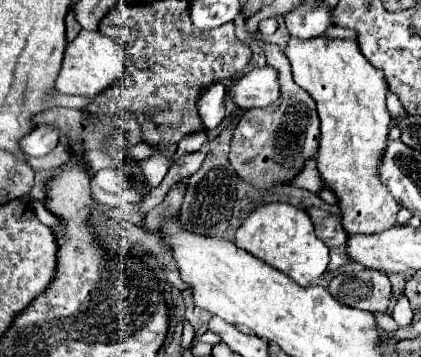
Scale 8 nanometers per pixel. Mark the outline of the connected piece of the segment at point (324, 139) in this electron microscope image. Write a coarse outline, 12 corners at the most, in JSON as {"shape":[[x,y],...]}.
{"shape":[[291,38],[347,234],[393,228],[383,72],[355,40]]}

